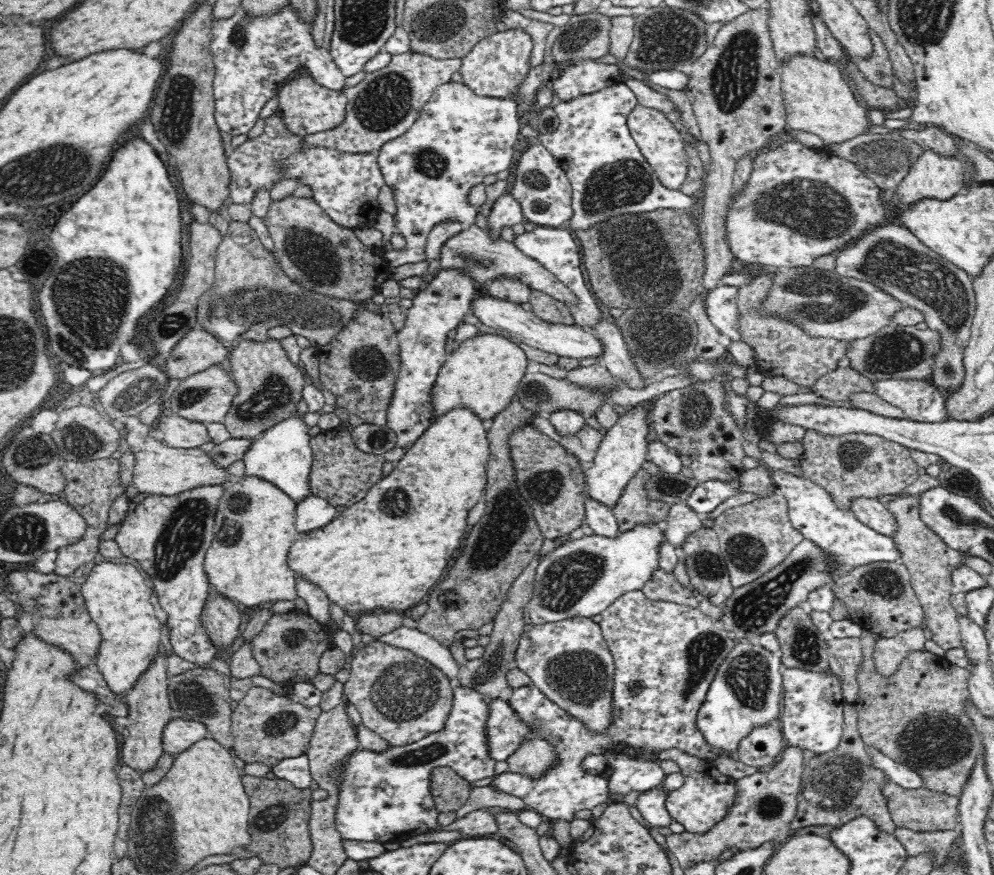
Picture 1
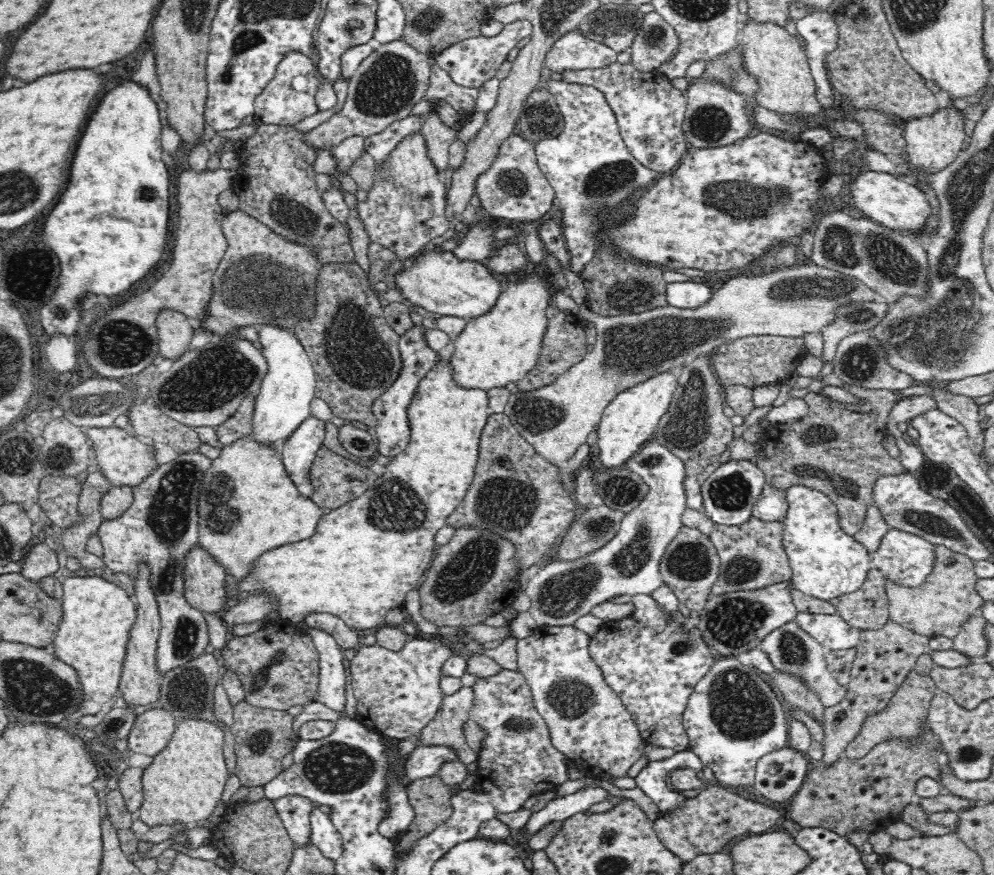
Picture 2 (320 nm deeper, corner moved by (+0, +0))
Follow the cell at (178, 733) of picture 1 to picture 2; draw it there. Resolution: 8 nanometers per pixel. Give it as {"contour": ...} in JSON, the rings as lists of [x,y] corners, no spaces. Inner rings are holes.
{"contour":[[[157,707],[138,715],[127,736],[130,750],[148,755],[158,754],[170,742],[177,719],[170,712]]]}

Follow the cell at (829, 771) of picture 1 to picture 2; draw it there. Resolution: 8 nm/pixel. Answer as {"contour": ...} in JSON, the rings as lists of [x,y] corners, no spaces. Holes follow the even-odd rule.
{"contour":[[[928,719],[922,720],[920,734],[914,740],[888,738],[876,746],[862,758],[848,759],[844,755],[831,767],[817,765],[806,775],[800,791],[788,804],[788,816],[801,827],[827,828],[844,837],[852,828],[880,830],[892,822],[900,821],[903,808],[915,801],[915,784],[922,778],[934,779],[941,784],[944,760],[943,748],[938,735],[929,727]]]}

